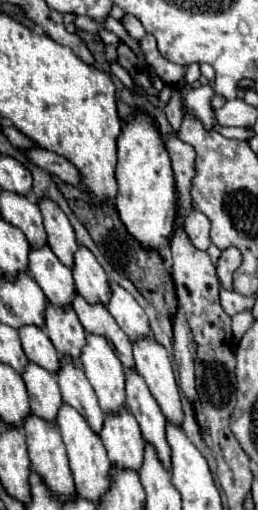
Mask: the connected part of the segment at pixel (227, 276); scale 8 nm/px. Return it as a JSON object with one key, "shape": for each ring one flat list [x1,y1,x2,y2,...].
{"shape":[[236,247,222,251,222,257,216,263,216,277,224,289,232,289,232,273,240,267,242,255]]}

